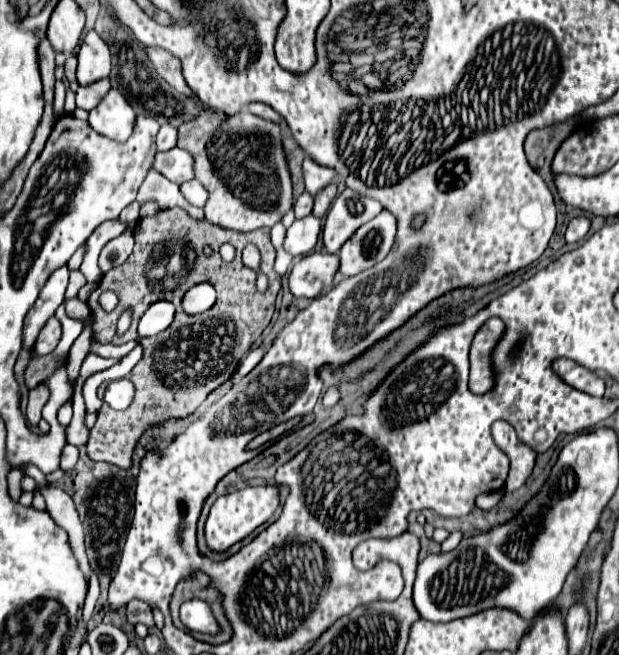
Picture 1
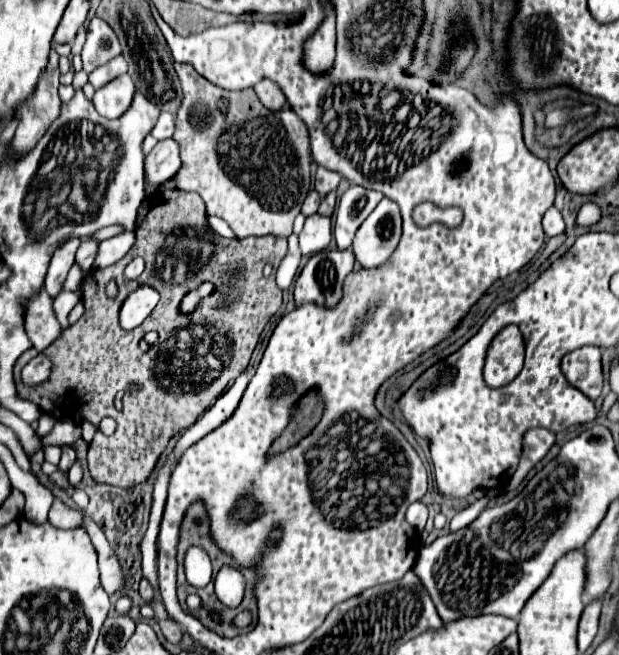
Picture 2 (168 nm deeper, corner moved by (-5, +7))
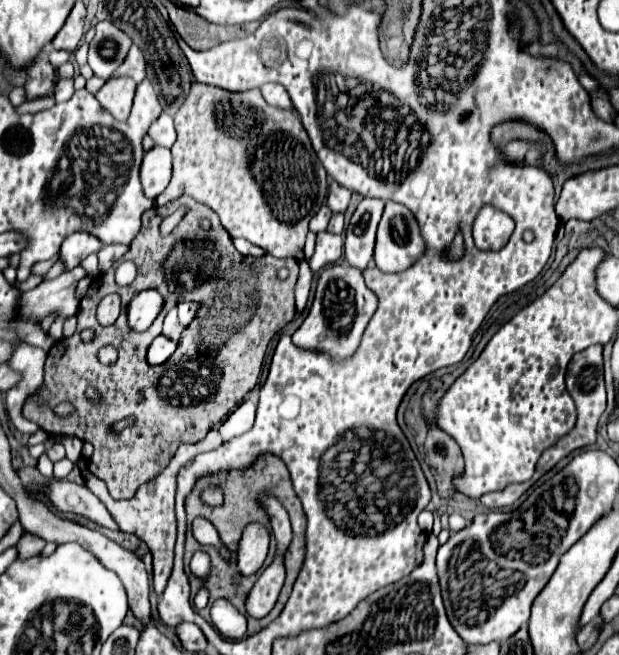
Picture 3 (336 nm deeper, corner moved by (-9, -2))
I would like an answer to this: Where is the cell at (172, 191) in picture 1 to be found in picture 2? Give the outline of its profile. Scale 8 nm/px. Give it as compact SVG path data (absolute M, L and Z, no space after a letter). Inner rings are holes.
M208 216L208 224L210 224L210 228L212 228L216 234L220 234L220 236L224 236L224 238L234 238L232 230L228 228L228 224L226 224L222 218L218 218L218 216Z

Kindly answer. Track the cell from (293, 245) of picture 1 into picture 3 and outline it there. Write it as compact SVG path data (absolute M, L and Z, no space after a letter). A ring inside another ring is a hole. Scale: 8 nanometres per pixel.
M328 231L318 233L316 251L314 251L314 257L310 259L312 271L320 271L326 265L334 265L342 257L342 245L344 245L344 239L340 235L332 235Z

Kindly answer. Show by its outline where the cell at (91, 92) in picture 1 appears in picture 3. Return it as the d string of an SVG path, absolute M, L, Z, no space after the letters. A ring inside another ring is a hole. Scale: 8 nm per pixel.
M136 45L130 47L128 57L126 57L124 63L116 69L114 75L128 75L128 77L132 77L136 83L144 81L144 77L146 77L146 61L144 61L142 51L140 51Z

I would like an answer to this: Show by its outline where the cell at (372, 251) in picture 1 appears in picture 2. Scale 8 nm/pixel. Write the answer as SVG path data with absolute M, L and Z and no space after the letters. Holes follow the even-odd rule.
M382 198L374 212L358 228L352 252L360 266L376 268L384 264L398 246L402 234L402 220L396 202Z

